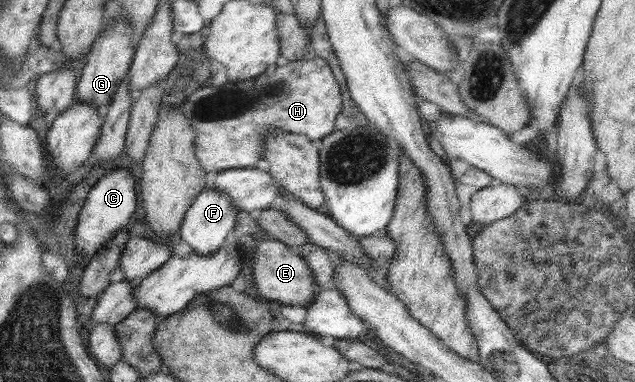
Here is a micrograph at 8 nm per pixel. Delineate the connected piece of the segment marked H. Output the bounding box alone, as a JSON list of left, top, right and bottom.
[179,57,342,189]

